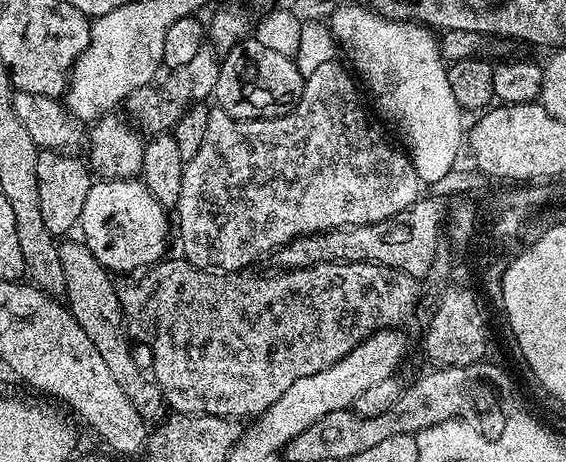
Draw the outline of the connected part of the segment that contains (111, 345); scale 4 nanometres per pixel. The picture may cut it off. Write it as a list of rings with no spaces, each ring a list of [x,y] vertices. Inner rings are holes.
[[[71,238],[62,241],[58,248],[58,257],[61,263],[61,270],[65,275],[64,292],[66,307],[70,308],[73,318],[89,334],[93,341],[93,346],[97,346],[105,366],[113,373],[113,378],[117,378],[117,383],[121,385],[121,390],[129,394],[129,402],[137,406],[137,410],[143,419],[151,422],[162,408],[165,408],[163,391],[159,389],[159,384],[146,371],[139,369],[139,364],[135,361],[135,356],[131,353],[133,347],[129,339],[123,318],[123,307],[119,301],[119,294],[116,283],[107,268],[101,266],[87,245],[82,241],[71,241]]]

